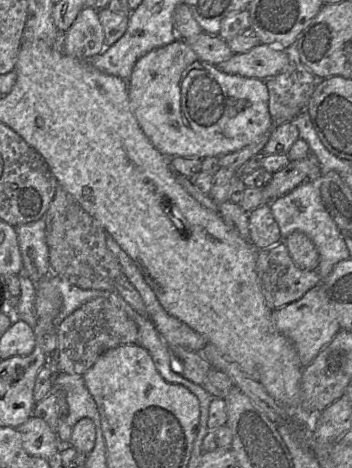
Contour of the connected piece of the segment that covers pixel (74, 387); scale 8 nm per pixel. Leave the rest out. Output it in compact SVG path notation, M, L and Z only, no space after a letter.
M57 373L51 392L62 389L68 404L68 424L73 427L81 418L90 418L102 432L100 415L95 400L87 389L82 375Z

